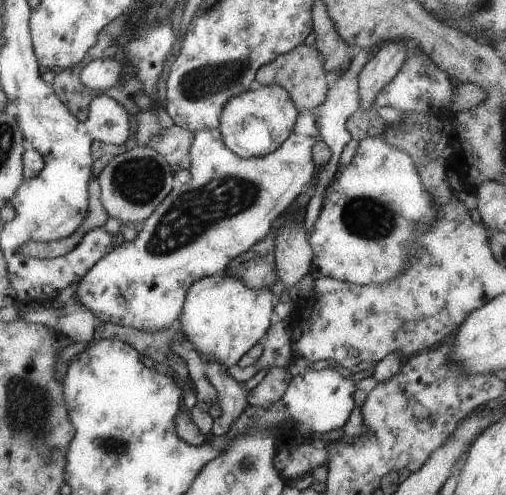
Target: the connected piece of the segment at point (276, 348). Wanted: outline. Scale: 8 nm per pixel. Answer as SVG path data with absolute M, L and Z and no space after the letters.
M288 319L271 323L264 337L262 354L256 359L256 369L262 367L282 367L287 369L292 358L290 337L292 325Z

